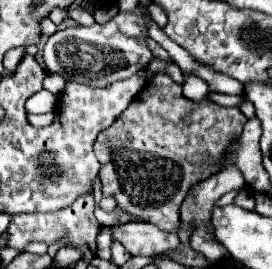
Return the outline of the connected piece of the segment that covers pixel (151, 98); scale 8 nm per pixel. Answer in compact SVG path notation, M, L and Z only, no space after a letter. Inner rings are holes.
M156 73L146 84L149 86L145 86L143 92L127 106L127 110L121 112L107 130L99 132L95 140L95 156L101 164L99 180L103 186L103 196L115 198L119 208L123 208L127 214L141 222L151 222L163 232L179 232L179 206L187 190L195 182L219 172L219 158L231 140L241 134L247 118L239 108L225 108L211 100L193 104L181 94L181 86L167 74Z

